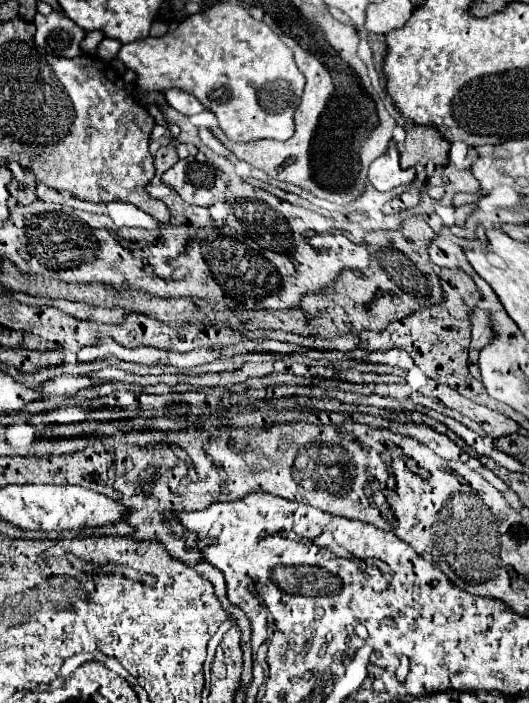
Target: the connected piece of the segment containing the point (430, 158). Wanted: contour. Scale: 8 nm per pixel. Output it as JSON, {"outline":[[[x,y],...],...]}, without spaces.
{"outline":[[[411,126],[407,128],[407,138],[397,144],[401,156],[401,168],[411,168],[415,164],[425,166],[427,162],[433,164],[447,164],[449,142],[437,132],[433,126]]]}

